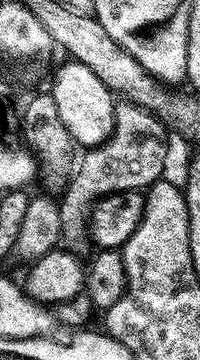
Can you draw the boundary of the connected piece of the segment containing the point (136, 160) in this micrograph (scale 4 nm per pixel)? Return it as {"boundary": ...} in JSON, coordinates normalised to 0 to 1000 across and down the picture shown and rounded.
{"boundary":[[[605,278],[585,289],[560,372],[505,403],[415,417],[410,433],[380,450],[350,508],[295,550],[310,586],[310,669],[335,689],[400,697],[420,678],[445,678],[460,581],[490,558],[545,547],[560,536],[605,536],[635,525],[735,528],[745,514],[765,514],[825,489],[820,467],[840,458],[840,381],[850,383],[850,369],[820,339],[745,303],[675,292],[665,281]]]}

